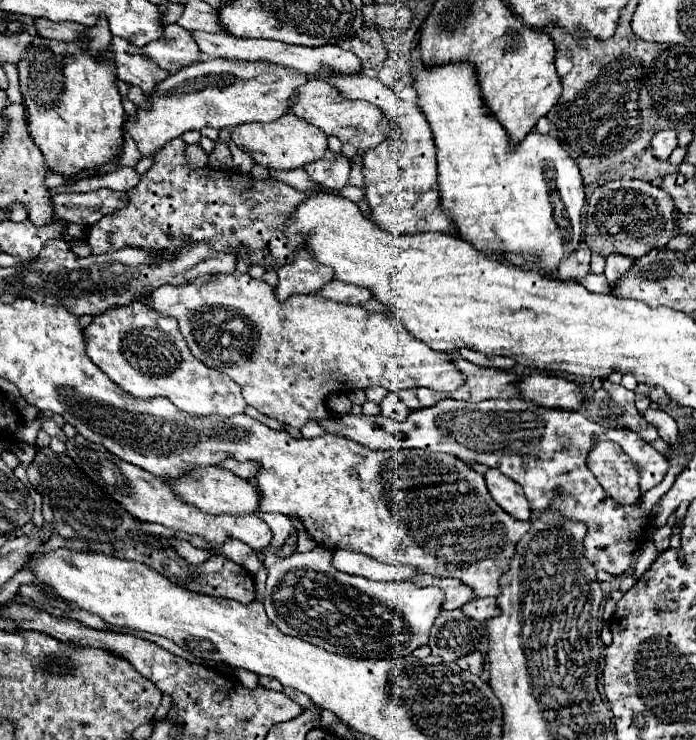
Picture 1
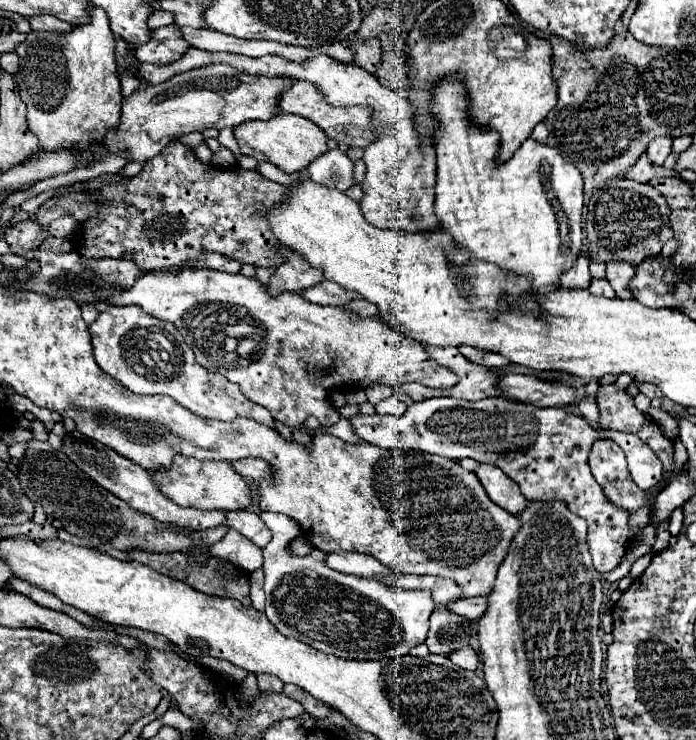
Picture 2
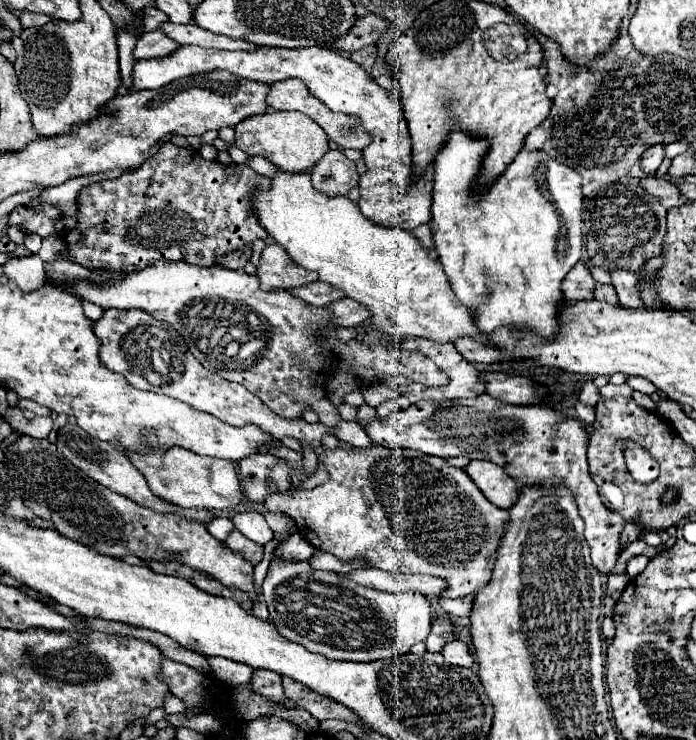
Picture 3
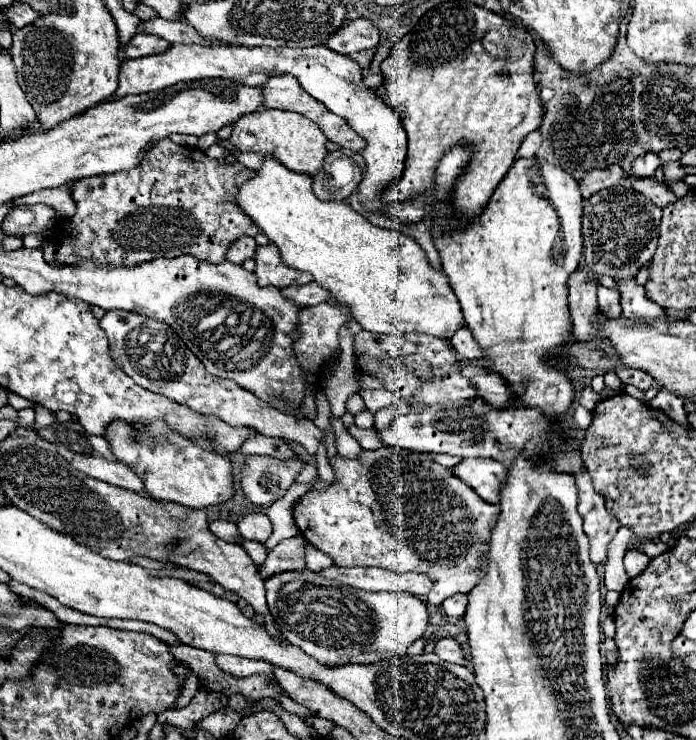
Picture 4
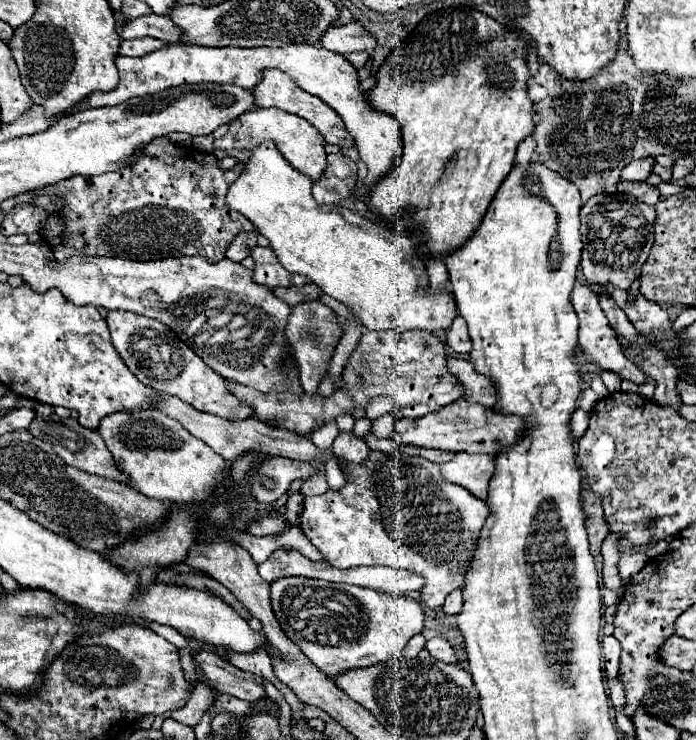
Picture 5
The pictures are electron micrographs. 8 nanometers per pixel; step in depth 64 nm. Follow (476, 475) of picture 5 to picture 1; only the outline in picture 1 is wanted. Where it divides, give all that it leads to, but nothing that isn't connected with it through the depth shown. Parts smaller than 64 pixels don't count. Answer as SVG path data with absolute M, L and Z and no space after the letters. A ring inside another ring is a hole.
M488 468L484 474L484 480L488 484L488 492L492 494L494 502L502 506L510 516L516 520L528 520L530 518L530 504L514 480L508 480L504 474Z

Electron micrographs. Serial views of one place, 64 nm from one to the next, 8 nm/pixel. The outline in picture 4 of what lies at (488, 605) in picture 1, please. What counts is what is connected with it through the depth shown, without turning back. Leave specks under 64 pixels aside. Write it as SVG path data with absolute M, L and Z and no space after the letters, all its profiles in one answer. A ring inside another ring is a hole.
M456 594L456 596L450 596L448 600L444 600L442 604L442 610L446 612L446 616L452 616L452 618L460 618L466 610L466 594Z

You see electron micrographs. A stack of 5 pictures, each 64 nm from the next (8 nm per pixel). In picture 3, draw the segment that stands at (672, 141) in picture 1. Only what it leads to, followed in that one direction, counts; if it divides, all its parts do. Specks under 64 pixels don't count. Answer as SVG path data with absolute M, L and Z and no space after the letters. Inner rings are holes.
M664 146L648 148L648 150L642 154L642 158L640 158L640 168L642 168L644 174L652 176L652 174L658 170L658 166L660 166L662 160L664 160Z

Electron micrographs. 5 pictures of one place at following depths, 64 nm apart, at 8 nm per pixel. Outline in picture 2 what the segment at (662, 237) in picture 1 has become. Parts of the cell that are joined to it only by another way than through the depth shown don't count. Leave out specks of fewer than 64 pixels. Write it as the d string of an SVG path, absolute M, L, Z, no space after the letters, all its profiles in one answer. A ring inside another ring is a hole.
M612 180L596 190L584 208L584 232L588 240L590 258L622 258L638 266L644 258L660 254L662 246L672 238L668 224L670 208L662 194L648 184L634 180Z

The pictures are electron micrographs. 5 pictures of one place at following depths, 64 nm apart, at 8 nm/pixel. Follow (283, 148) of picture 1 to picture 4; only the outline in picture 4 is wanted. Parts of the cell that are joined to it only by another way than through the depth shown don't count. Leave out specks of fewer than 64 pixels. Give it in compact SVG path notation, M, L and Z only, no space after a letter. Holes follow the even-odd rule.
M260 108L256 112L236 120L236 124L232 128L234 130L230 136L230 144L234 144L238 150L270 154L270 156L278 158L290 170L302 172L308 176L314 176L314 172L324 166L324 158L328 154L326 152L326 136L312 120L308 120L300 114Z

